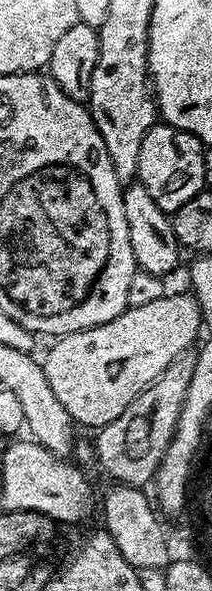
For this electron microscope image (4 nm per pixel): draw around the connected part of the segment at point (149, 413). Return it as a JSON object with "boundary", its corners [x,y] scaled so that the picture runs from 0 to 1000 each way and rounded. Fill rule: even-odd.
{"boundary":[[[877,597],[854,606],[830,607],[665,667],[627,673],[618,685],[599,685],[599,692],[580,692],[580,699],[561,699],[561,706],[542,706],[542,712],[524,712],[500,723],[472,724],[453,731],[448,761],[458,783],[533,809],[528,816],[538,819],[590,817],[604,824],[679,826],[689,822],[684,816],[698,810],[708,816],[736,805],[741,788],[769,780],[769,773],[788,766],[788,753],[816,745],[816,734],[835,724],[854,699],[854,687],[882,672],[882,655],[901,651],[901,631],[920,631],[920,606],[906,599]]]}

